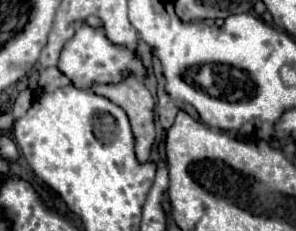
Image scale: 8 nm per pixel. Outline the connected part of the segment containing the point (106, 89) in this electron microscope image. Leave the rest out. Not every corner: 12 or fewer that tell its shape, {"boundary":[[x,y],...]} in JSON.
{"boundary":[[137,77],[93,85],[127,113],[135,155],[147,163],[155,141],[155,103]]}

